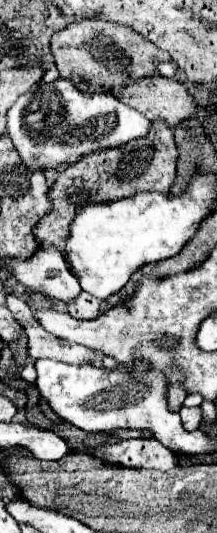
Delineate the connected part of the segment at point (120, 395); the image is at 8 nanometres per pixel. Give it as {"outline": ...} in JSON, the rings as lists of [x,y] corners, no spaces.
{"outline":[[[38,359],[34,366],[38,370],[35,386],[38,386],[50,408],[60,418],[82,428],[84,432],[150,428],[156,436],[156,430],[160,430],[170,416],[166,408],[166,380],[158,372],[146,368],[146,364],[136,364],[134,368],[122,366],[122,370],[106,370],[90,365],[76,366],[58,360]]]}

